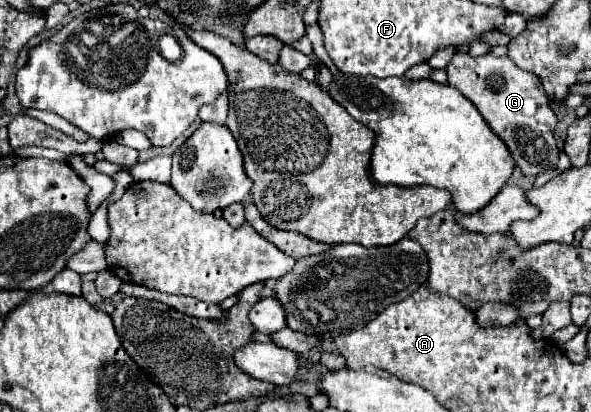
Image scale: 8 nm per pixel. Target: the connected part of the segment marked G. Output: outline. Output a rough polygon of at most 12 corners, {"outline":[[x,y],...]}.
{"outline":[[456,52],[448,84],[526,176],[558,162],[556,116],[508,56]]}

